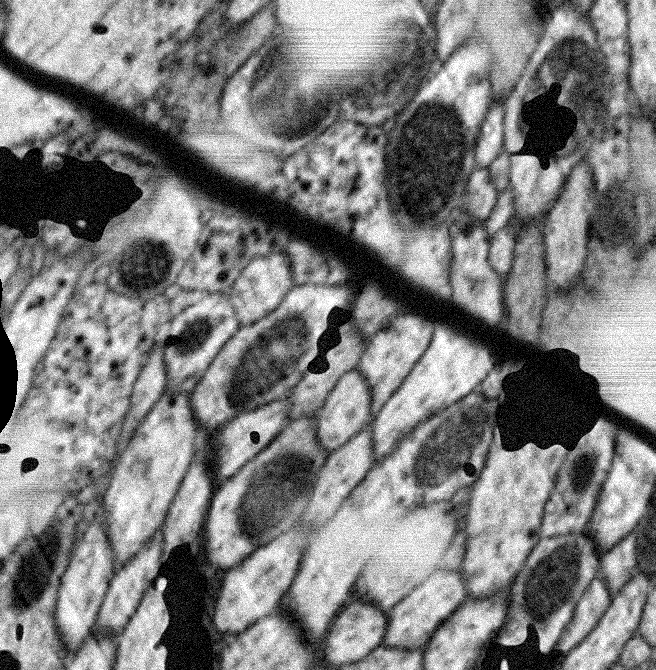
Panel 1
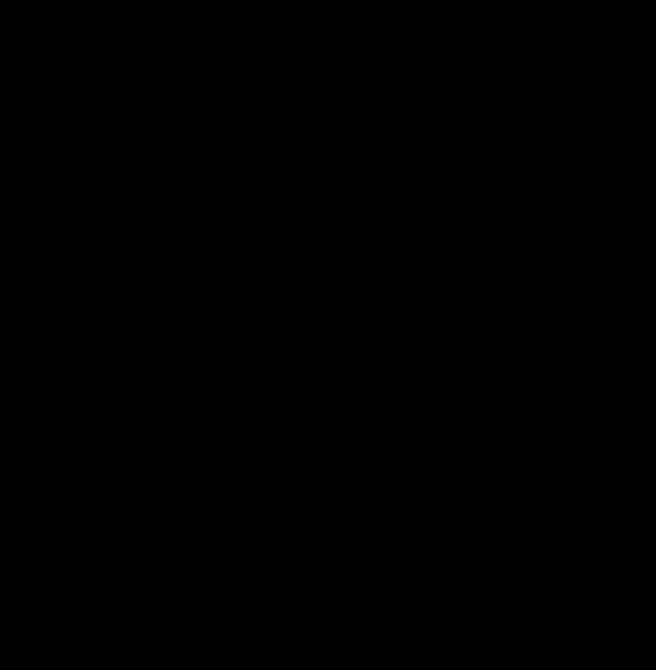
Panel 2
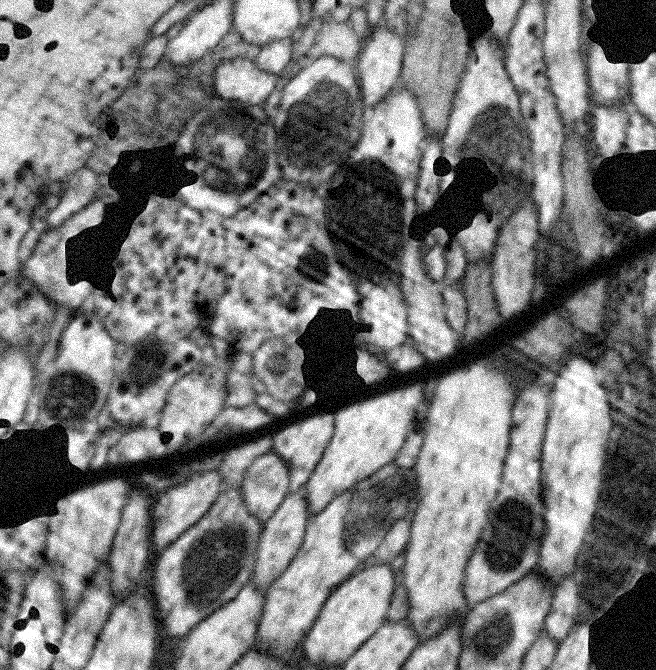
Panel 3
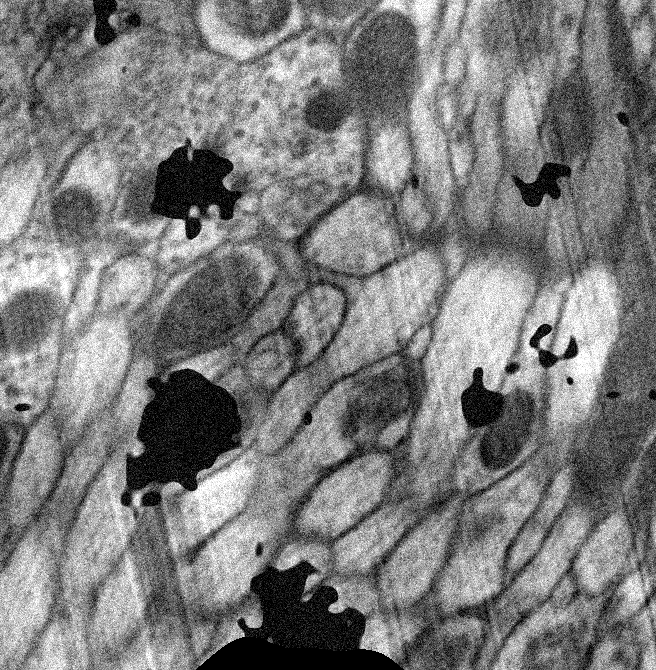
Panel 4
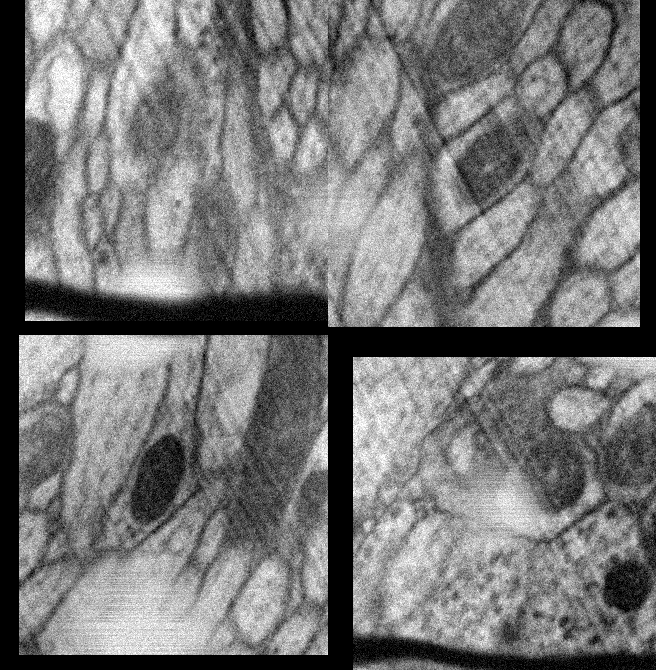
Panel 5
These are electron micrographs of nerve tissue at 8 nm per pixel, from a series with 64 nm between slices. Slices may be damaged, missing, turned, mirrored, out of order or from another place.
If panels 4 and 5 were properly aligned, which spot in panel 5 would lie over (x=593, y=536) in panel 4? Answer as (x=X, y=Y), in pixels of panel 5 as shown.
(x=248, y=582)

